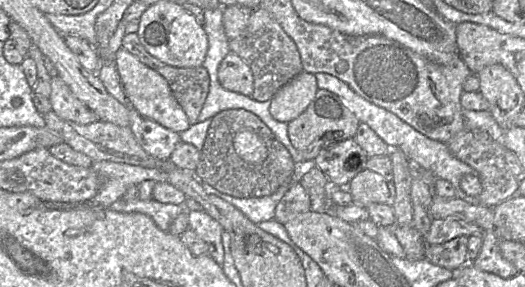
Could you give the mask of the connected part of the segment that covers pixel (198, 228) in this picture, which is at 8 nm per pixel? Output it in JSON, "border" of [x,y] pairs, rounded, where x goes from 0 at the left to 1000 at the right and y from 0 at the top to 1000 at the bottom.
{"border":[[[360,735],[360,787],[398,857],[398,892],[421,927],[427,916],[423,812],[427,794],[392,735]]]}

